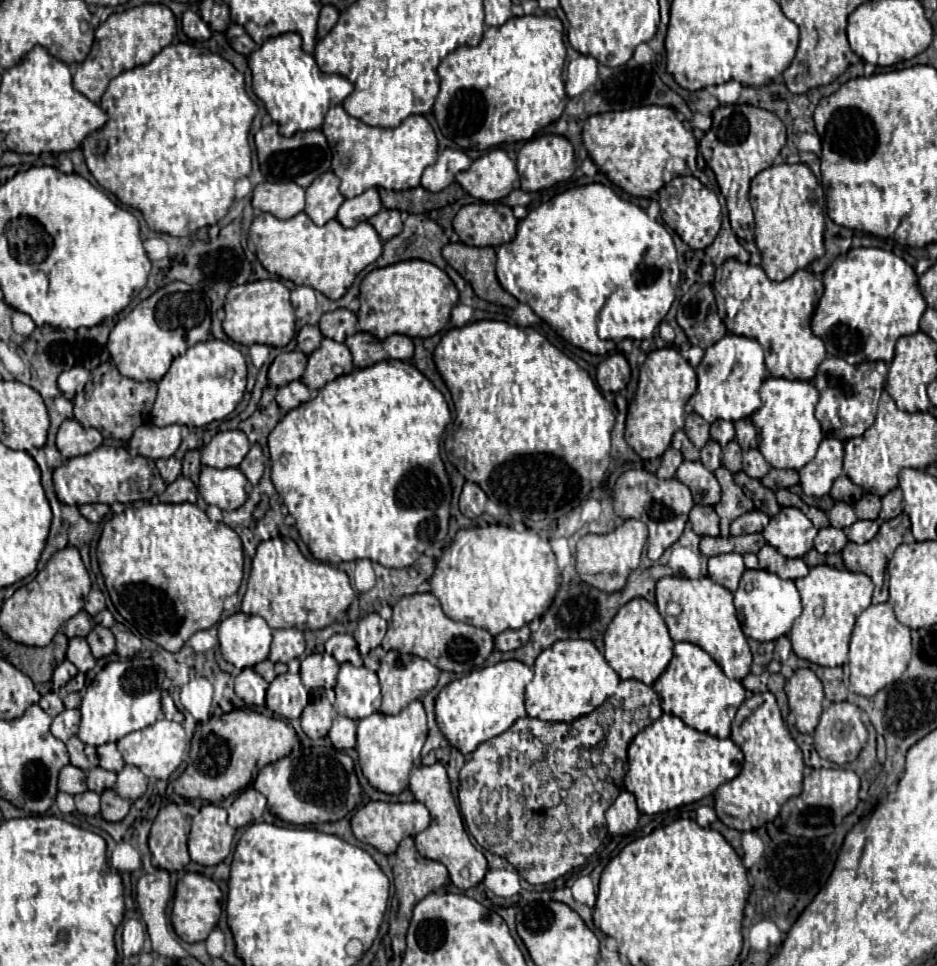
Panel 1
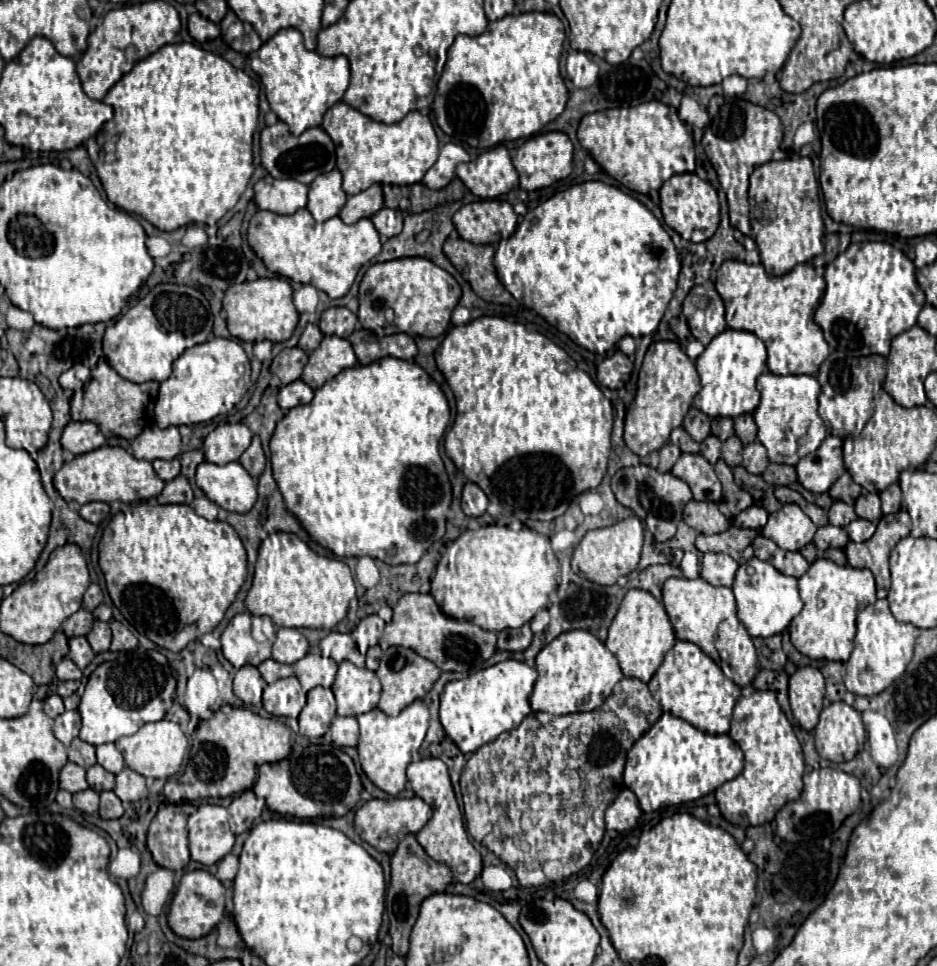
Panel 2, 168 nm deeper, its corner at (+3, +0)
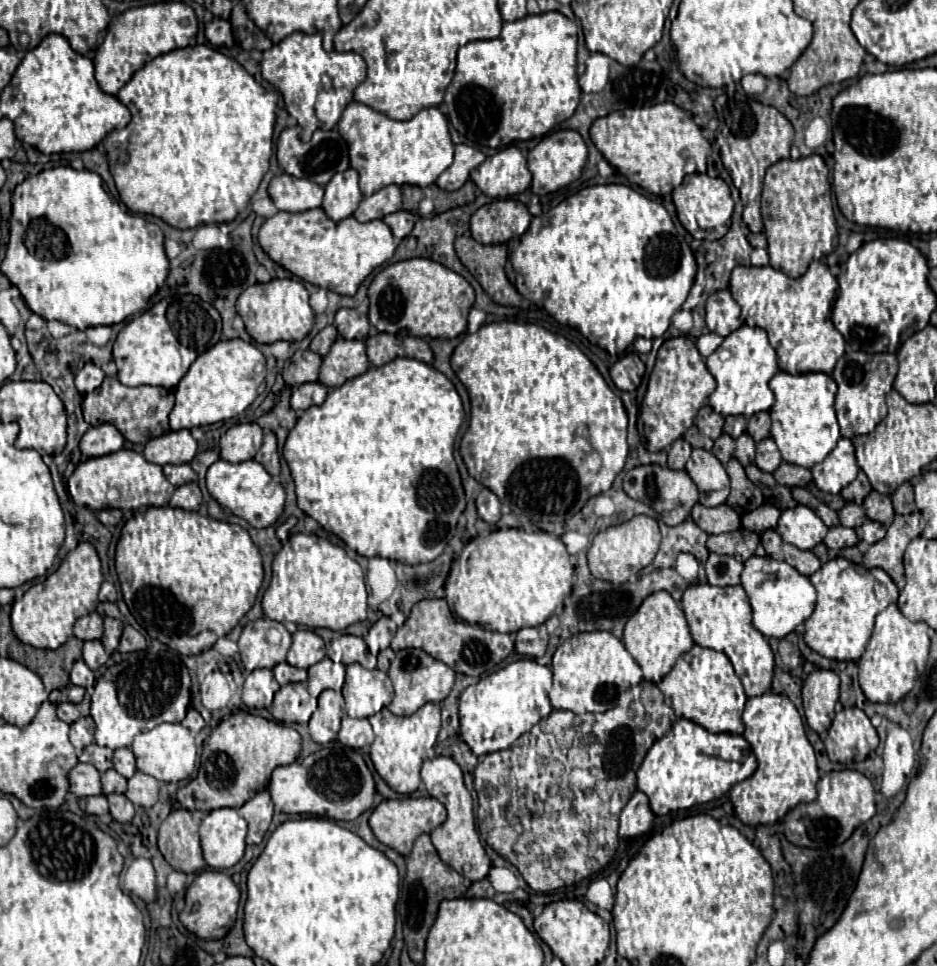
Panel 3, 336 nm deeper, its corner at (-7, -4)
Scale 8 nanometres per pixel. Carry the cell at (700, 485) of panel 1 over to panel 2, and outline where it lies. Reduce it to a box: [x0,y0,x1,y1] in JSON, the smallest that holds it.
[672,453,722,501]

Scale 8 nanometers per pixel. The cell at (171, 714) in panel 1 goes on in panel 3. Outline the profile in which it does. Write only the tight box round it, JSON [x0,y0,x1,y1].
[181,709,204,735]

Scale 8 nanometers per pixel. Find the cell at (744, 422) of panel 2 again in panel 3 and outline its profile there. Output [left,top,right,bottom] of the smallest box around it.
[748,413,770,443]

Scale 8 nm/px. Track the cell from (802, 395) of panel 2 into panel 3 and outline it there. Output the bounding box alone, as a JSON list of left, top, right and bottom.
[770,371,840,469]

